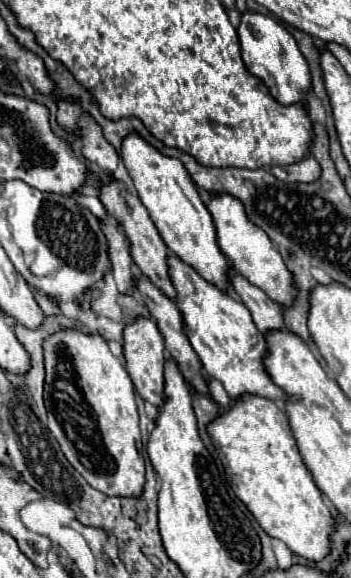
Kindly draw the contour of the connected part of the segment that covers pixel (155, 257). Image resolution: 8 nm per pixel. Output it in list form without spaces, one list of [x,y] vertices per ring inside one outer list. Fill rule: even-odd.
[[[112,179],[110,183],[102,185],[100,187],[100,201],[106,209],[106,213],[110,217],[114,217],[120,225],[120,229],[124,231],[128,243],[130,243],[130,255],[132,255],[132,261],[138,265],[138,269],[160,289],[164,291],[170,299],[176,297],[176,291],[170,283],[170,277],[168,277],[168,263],[166,263],[166,257],[168,257],[168,247],[164,245],[162,237],[158,235],[158,229],[154,227],[146,207],[140,203],[140,199],[128,191],[128,187],[118,181],[118,179]]]

